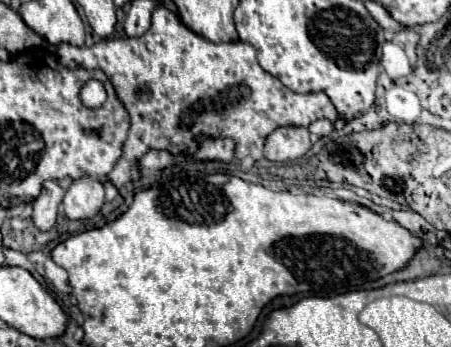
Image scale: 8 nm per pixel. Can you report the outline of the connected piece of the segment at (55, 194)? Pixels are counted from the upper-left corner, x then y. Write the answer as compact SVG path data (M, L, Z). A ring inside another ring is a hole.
M45 180L41 194L33 202L33 224L39 230L51 230L55 226L61 200L63 188L55 180Z

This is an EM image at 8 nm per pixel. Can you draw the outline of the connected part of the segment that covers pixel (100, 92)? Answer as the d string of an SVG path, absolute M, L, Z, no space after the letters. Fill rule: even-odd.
M89 80L81 90L81 100L89 108L99 108L105 102L105 88L97 80Z

